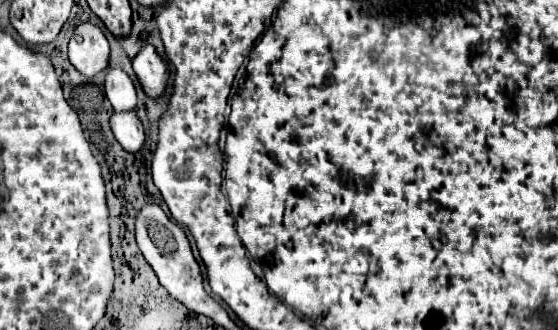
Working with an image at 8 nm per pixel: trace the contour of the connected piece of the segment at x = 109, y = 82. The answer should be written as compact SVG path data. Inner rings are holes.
M108 68L104 78L104 88L114 110L134 110L136 90L130 76L122 68Z

